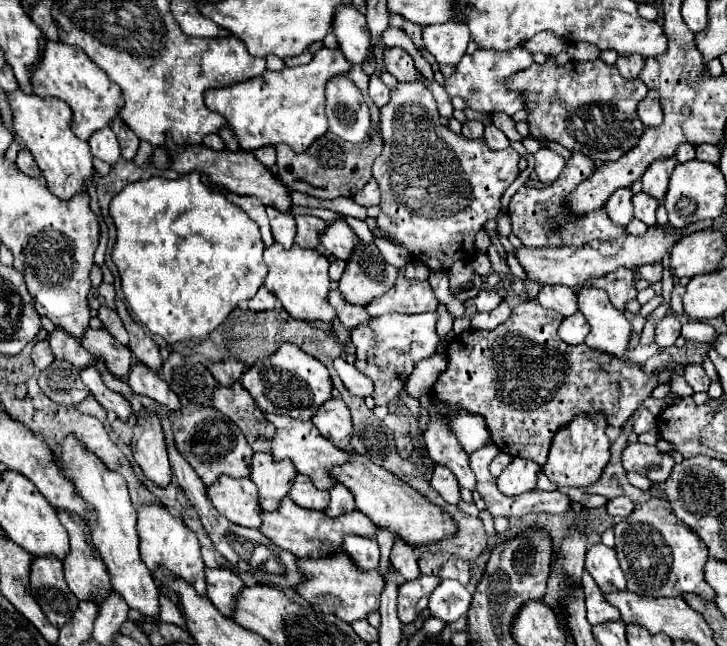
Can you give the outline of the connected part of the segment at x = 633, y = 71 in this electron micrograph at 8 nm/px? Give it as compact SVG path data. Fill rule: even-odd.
M633 54L633 56L623 56L623 58L619 58L615 66L617 66L619 74L629 80L629 78L637 78L637 76L639 76L643 64L645 64L643 58L637 56L637 54Z

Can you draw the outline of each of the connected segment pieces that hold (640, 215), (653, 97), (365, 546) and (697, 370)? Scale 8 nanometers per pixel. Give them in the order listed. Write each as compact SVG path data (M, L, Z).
M639 192L633 196L633 208L635 208L635 218L645 222L647 226L653 226L657 224L655 220L655 210L657 210L659 202L653 200L651 196L647 196L645 192Z
M649 90L649 94L639 102L637 116L641 118L641 122L643 122L647 128L661 124L663 114L661 114L661 104L659 104L659 94L657 94L655 90Z
M347 536L343 542L345 554L353 560L357 568L363 572L375 570L379 562L379 546L371 538L361 538L361 536Z
M689 364L685 368L685 380L691 384L691 388L695 392L707 392L709 390L709 382L711 382L701 364Z

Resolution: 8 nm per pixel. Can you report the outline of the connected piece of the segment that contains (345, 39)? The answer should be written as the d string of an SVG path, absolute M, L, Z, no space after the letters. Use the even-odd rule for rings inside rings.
M343 6L337 10L333 20L333 34L337 36L339 48L351 64L363 66L369 60L371 36L365 16L361 16L355 6Z

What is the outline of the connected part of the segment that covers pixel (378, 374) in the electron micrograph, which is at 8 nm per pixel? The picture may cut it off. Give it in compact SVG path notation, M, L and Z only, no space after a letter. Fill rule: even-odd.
M437 312L431 314L389 314L381 318L371 318L367 324L359 324L351 332L351 344L355 346L355 366L359 372L369 376L375 384L373 400L377 406L387 406L393 412L407 412L407 406L401 400L401 392L405 392L405 382L411 376L415 364L419 360L431 358L437 352L439 344L447 344L435 332Z

